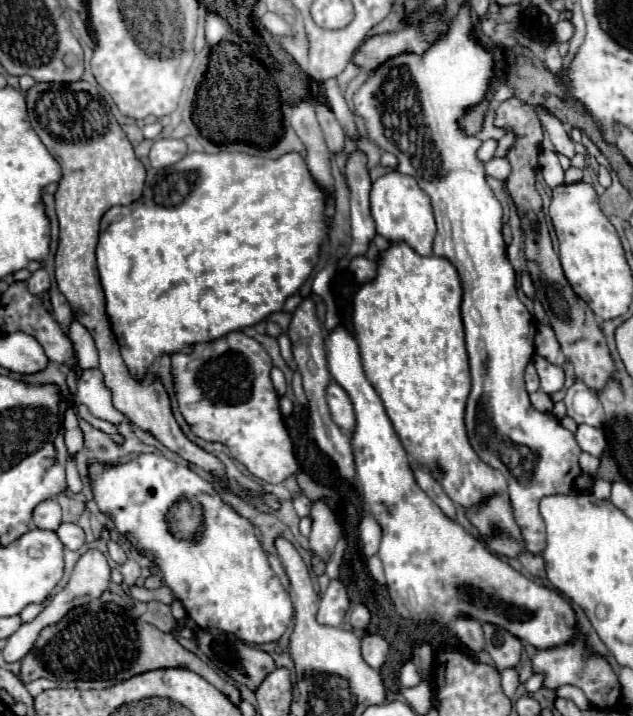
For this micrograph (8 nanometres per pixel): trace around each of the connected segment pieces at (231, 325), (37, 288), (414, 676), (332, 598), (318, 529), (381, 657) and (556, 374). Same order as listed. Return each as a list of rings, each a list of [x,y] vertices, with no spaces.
[[[200,152],[186,154],[180,162],[160,170],[154,182],[144,188],[142,196],[136,202],[128,206],[112,206],[102,216],[96,262],[100,272],[100,284],[106,296],[106,314],[110,318],[110,326],[118,340],[120,354],[130,368],[132,378],[144,380],[154,360],[164,354],[176,354],[180,350],[188,350],[188,346],[194,346],[196,342],[212,342],[232,330],[254,326],[262,322],[266,316],[280,312],[284,300],[300,290],[300,286],[310,276],[314,264],[318,262],[318,248],[328,234],[324,222],[324,208],[326,208],[326,194],[316,186],[304,160],[296,152],[284,154],[278,160],[264,160],[248,154],[200,154]]]
[[[44,268],[36,270],[36,272],[30,276],[30,280],[28,280],[28,290],[30,290],[32,294],[42,294],[42,292],[46,292],[48,288],[50,288],[50,276],[48,276],[48,272],[46,272]]]
[[[406,662],[406,664],[404,664],[404,668],[402,668],[402,672],[400,672],[400,682],[402,682],[404,688],[412,688],[412,686],[420,684],[420,676],[418,676],[416,666],[414,666],[412,662]]]
[[[332,580],[328,590],[320,598],[320,608],[318,608],[318,622],[326,626],[340,626],[346,618],[348,612],[348,596],[346,588],[340,580]]]
[[[324,500],[312,504],[312,532],[310,532],[310,548],[316,552],[324,562],[330,560],[334,546],[340,538],[340,524],[336,522],[334,512],[328,508]]]
[[[366,634],[362,638],[362,656],[374,670],[380,670],[380,666],[386,660],[386,654],[388,654],[388,644],[382,636]]]
[[[534,354],[532,358],[532,364],[536,366],[538,370],[538,376],[540,376],[540,388],[546,392],[546,394],[554,394],[556,390],[560,390],[564,386],[564,372],[560,366],[548,362],[546,358]]]

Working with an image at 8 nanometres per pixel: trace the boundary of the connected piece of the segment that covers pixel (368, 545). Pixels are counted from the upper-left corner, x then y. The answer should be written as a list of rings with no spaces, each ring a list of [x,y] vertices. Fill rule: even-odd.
[[[364,514],[358,532],[360,532],[360,542],[362,542],[362,552],[364,552],[364,556],[366,556],[366,558],[374,556],[374,554],[378,552],[380,538],[382,538],[378,522],[376,522],[372,516]]]

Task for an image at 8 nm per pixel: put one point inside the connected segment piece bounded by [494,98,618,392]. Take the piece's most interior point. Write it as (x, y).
(582, 341)

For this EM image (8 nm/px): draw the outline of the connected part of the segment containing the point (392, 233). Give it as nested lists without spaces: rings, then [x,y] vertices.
[[[396,170],[380,176],[372,184],[370,212],[376,222],[376,232],[380,236],[384,236],[388,242],[392,242],[392,244],[406,242],[420,256],[432,254],[432,242],[436,236],[436,222],[434,222],[430,198],[428,198],[428,194],[424,194],[420,190],[420,186],[416,184],[416,180],[412,176],[400,174]]]

